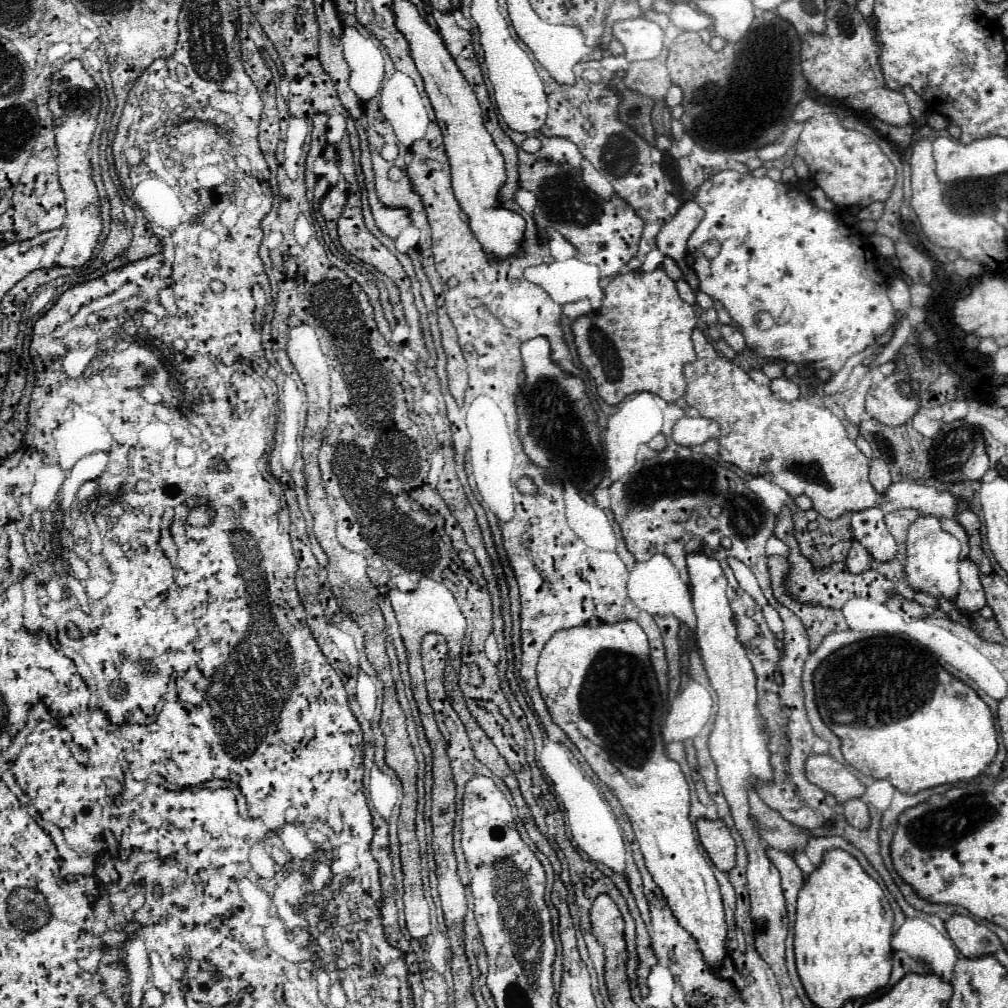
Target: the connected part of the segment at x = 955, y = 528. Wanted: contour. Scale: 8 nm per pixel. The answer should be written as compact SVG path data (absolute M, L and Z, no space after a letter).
M943 519L943 529L947 529L951 535L955 535L961 541L961 545L963 545L961 557L967 557L969 555L969 537L967 537L967 531L963 529L963 525L957 519Z

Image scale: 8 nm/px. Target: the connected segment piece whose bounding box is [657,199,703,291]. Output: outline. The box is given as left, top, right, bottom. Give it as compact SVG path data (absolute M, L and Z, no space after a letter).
M685 201L679 211L671 217L671 221L667 221L667 225L663 225L663 229L659 231L657 237L657 247L663 255L673 257L679 267L683 269L683 275L687 279L687 283L691 285L693 291L699 289L699 281L697 275L693 273L693 269L689 269L685 265L685 253L687 253L687 239L689 235L695 231L695 227L699 225L699 221L703 219L703 209L697 205L697 201Z

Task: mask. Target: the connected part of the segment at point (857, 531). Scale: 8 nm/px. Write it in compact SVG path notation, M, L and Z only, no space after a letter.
M879 507L853 511L851 513L851 529L853 537L871 553L877 561L891 561L897 555L897 543L889 533L883 511Z

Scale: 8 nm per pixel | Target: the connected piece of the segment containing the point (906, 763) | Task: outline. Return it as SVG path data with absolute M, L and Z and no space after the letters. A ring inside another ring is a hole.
M873 637L839 649L815 671L815 693L821 719L843 741L845 761L873 779L891 781L907 795L975 779L999 749L995 719L985 701L947 673L929 649L903 637Z

